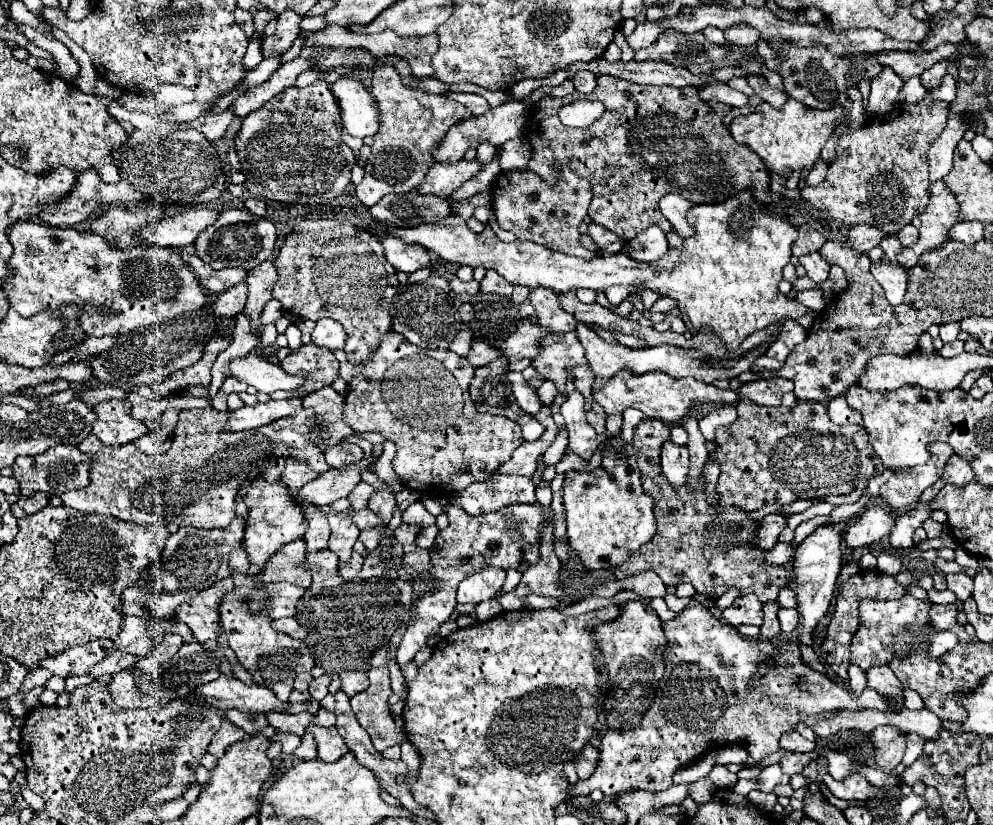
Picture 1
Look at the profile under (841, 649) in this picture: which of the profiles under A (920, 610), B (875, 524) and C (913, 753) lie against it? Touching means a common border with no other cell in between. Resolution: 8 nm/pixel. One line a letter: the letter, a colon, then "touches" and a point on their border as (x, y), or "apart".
A: touches (858, 618)
B: apart
C: apart

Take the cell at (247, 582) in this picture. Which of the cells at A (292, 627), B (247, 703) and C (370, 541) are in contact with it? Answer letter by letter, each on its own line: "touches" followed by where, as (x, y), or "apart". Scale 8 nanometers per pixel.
A: touches (284, 632)
B: touches (272, 691)
C: apart

